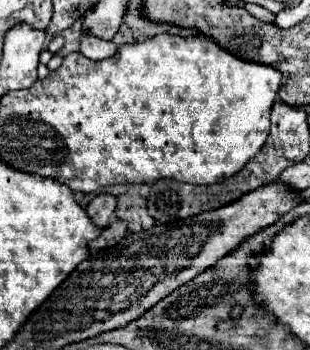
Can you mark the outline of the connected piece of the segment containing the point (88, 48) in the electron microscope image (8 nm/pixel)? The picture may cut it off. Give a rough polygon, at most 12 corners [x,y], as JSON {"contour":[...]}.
{"contour":[[81,34],[81,54],[105,60],[117,46],[89,34]]}

